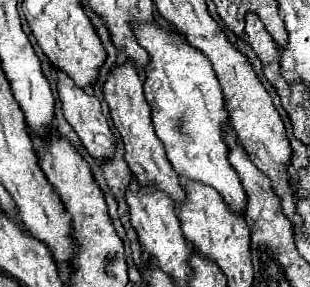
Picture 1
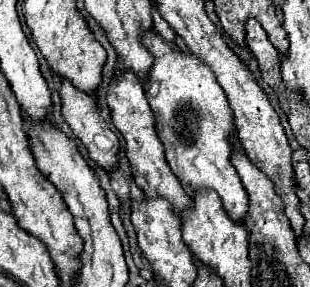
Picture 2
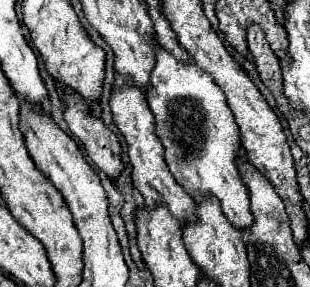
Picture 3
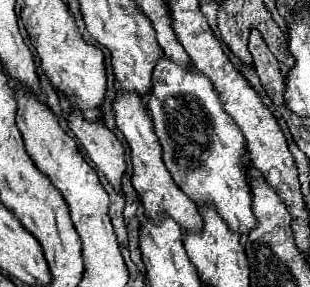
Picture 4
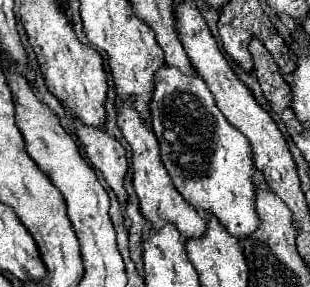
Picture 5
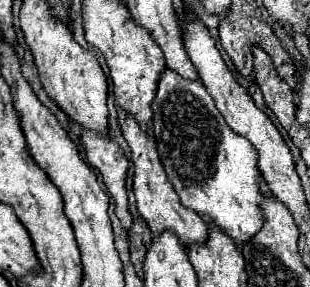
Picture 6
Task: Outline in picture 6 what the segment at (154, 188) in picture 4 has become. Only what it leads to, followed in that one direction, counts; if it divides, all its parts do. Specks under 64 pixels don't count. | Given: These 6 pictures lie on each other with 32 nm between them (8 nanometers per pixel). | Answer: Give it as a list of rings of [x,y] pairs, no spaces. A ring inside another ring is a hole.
[[[128,112],[122,114],[120,128],[122,128],[122,134],[124,134],[130,150],[132,150],[132,162],[134,162],[134,196],[136,196],[138,212],[146,220],[146,224],[150,226],[150,230],[154,234],[160,234],[166,228],[174,230],[184,246],[196,244],[196,242],[204,242],[206,236],[208,236],[208,224],[204,222],[202,216],[198,216],[196,212],[192,212],[190,208],[184,208],[184,204],[180,204],[180,198],[176,196],[176,190],[172,188],[172,184],[170,184],[170,180],[168,180],[162,164],[160,164],[154,136],[148,134],[144,128],[140,130],[138,124],[136,124],[136,120],[132,120],[132,116],[128,116]]]

